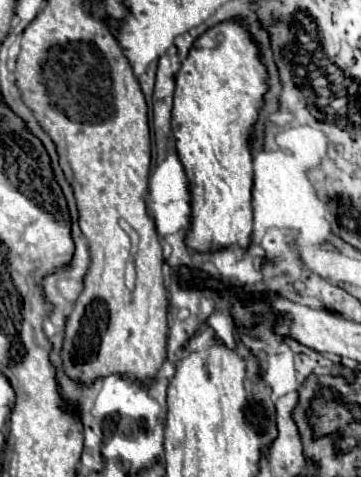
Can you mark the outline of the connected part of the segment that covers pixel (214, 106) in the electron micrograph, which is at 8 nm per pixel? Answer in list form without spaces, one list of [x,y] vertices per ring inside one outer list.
[[[222,22],[214,28],[210,28],[206,34],[202,34],[202,38],[198,38],[198,42],[194,44],[194,50],[190,50],[190,58],[186,58],[186,62],[182,62],[182,70],[178,72],[176,78],[176,92],[174,92],[174,108],[172,108],[172,134],[174,134],[174,144],[176,144],[176,152],[178,158],[186,170],[188,182],[190,182],[190,192],[192,192],[192,226],[188,230],[188,238],[186,244],[196,250],[196,252],[210,252],[216,248],[228,248],[230,244],[240,244],[240,246],[250,246],[252,244],[252,154],[250,154],[250,146],[248,146],[248,136],[250,130],[258,118],[258,110],[262,106],[262,96],[266,92],[266,68],[264,64],[258,60],[258,48],[252,42],[248,30],[236,22]]]

